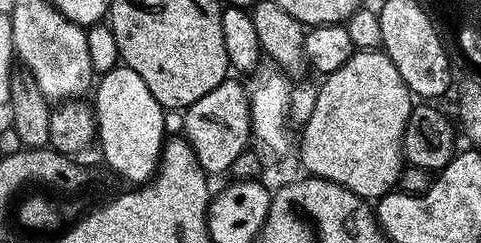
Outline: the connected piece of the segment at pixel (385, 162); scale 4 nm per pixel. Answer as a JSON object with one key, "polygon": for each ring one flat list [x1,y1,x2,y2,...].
{"polygon":[[354,51,353,56,347,58,347,63,324,77,318,87,315,109,301,130,301,162,304,171,308,175,343,185,361,199,381,199,398,185,399,176,405,167,401,140,414,106,411,91,385,51]]}

